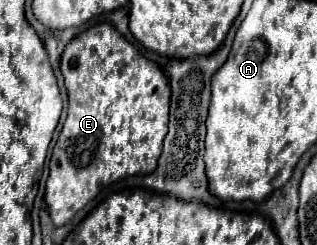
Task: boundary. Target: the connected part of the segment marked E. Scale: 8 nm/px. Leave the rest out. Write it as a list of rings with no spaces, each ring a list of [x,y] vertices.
[[[96,24],[76,36],[62,54],[68,116],[50,158],[44,200],[54,226],[74,218],[104,186],[134,174],[150,174],[168,132],[170,88],[158,64],[144,58],[114,26]]]

